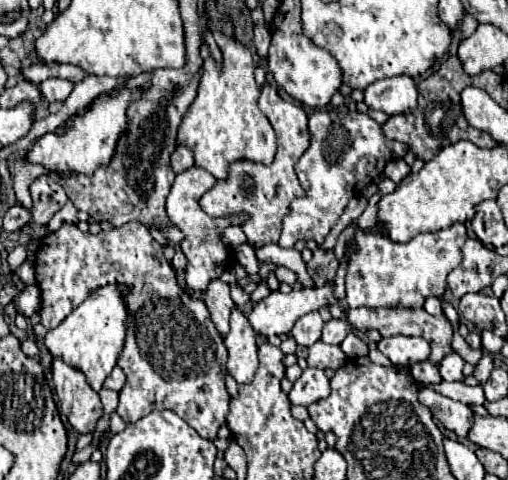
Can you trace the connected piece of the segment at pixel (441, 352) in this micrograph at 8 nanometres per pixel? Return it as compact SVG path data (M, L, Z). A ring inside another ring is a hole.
M389 307L389 309L347 309L347 319L355 329L377 329L383 337L387 335L411 335L423 337L431 345L431 361L435 367L441 367L441 361L451 353L453 327L445 315L429 315L425 309L407 309L407 307Z

